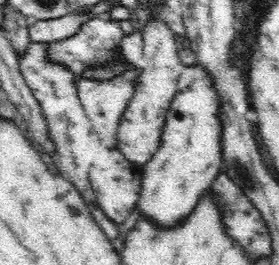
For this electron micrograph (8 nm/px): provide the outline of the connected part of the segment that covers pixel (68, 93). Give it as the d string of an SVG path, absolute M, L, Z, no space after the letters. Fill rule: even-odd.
M31 43L26 48L26 52L18 56L18 66L21 68L21 73L27 85L32 89L34 97L38 99L44 117L48 121L50 137L54 138L54 142L58 146L56 159L60 160L60 166L70 176L70 182L78 188L78 192L86 200L92 216L98 220L98 224L102 226L106 236L116 238L118 236L118 226L106 216L102 207L96 204L97 196L94 194L90 182L89 171L92 170L92 160L90 158L92 154L96 154L96 148L100 146L100 137L94 133L94 126L88 119L84 106L77 96L76 76L70 74L70 71L64 69L64 67L50 63L48 57L46 57L46 50L48 50L47 44Z

